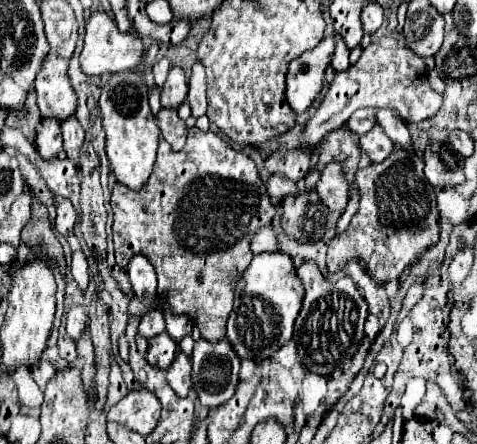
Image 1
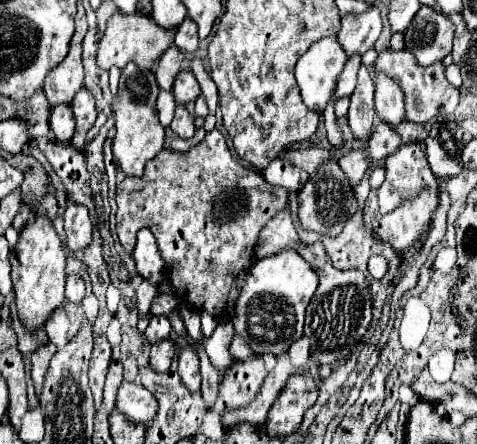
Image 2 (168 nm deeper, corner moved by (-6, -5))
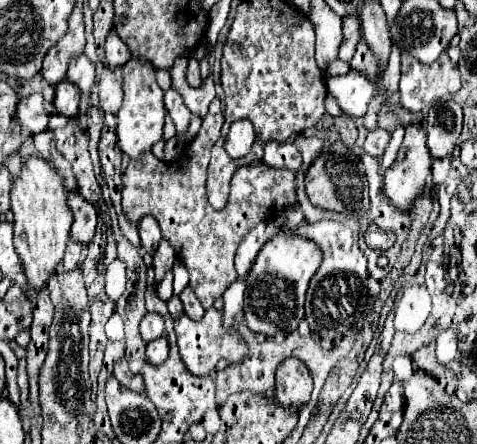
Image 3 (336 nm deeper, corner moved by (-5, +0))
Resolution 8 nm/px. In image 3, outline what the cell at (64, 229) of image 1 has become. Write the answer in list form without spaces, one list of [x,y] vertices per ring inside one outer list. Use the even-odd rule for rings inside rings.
[[[69,193],[69,205],[71,205],[71,211],[73,211],[71,237],[75,237],[75,241],[79,241],[83,245],[89,245],[93,235],[95,235],[97,211],[79,193]]]

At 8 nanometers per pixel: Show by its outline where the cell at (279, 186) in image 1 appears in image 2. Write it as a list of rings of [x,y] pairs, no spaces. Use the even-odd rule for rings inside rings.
[[[272,160],[264,170],[264,178],[268,184],[286,188],[288,192],[300,190],[300,170],[286,160]]]

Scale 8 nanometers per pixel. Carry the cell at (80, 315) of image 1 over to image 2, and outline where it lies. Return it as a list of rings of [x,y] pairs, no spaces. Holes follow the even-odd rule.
[[[68,276],[66,278],[66,300],[72,304],[82,304],[86,292],[84,292],[84,282],[78,276]]]

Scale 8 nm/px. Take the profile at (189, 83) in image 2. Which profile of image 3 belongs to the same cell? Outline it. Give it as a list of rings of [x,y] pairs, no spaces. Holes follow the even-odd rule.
[[[189,57],[189,65],[187,65],[187,83],[191,87],[199,87],[201,85],[201,75],[199,75],[199,61],[195,57]]]

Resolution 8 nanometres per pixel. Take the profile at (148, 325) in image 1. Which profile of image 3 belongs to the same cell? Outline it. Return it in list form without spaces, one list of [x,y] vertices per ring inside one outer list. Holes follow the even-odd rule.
[[[147,313],[141,321],[141,337],[143,341],[153,341],[165,335],[165,327],[163,327],[163,317],[159,313]]]

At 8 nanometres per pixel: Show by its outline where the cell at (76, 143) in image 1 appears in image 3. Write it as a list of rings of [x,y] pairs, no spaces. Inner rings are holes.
[[[85,53],[71,59],[69,69],[67,69],[67,79],[75,81],[75,85],[81,89],[83,97],[89,97],[89,91],[95,83],[95,65],[87,59]]]

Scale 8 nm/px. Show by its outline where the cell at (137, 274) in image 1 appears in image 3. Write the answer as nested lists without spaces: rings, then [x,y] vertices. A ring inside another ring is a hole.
[[[145,215],[141,221],[139,221],[139,235],[141,235],[141,243],[143,247],[153,253],[161,241],[161,229],[159,229],[159,223],[155,217],[151,215]]]

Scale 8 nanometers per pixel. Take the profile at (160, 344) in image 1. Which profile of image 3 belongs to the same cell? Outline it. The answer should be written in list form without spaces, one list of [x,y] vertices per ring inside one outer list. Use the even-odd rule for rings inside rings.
[[[159,337],[151,343],[147,343],[147,361],[151,365],[161,365],[169,355],[169,343],[167,337]]]

